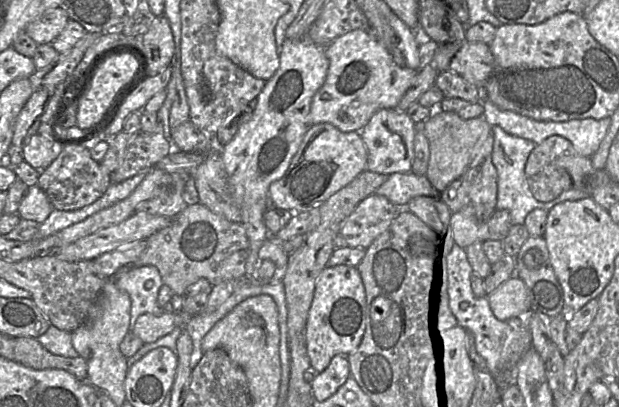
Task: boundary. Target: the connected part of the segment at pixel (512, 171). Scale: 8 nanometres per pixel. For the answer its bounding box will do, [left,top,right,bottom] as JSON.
[492,126,555,224]

